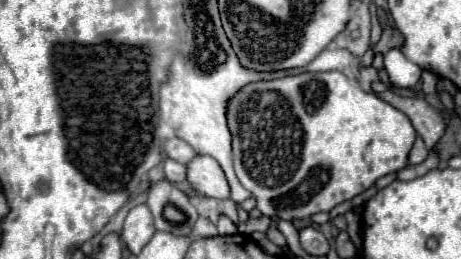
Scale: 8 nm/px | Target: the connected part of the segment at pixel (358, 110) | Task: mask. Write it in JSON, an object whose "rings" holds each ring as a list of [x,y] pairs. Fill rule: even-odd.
{"rings":[[[330,70],[330,72],[302,72],[302,74],[292,74],[292,76],[284,76],[284,78],[276,78],[276,80],[260,80],[260,82],[250,82],[248,86],[240,88],[230,100],[228,100],[228,108],[226,108],[226,116],[228,116],[228,128],[232,132],[232,150],[234,150],[234,168],[236,168],[236,176],[240,178],[242,186],[254,194],[256,198],[256,208],[262,212],[262,216],[268,218],[280,218],[280,220],[302,220],[302,218],[310,218],[318,212],[330,212],[334,206],[338,206],[340,202],[346,202],[358,194],[362,194],[364,190],[368,190],[378,178],[398,172],[408,164],[408,152],[416,140],[416,130],[412,126],[412,122],[408,120],[406,114],[402,114],[400,110],[392,108],[390,104],[386,104],[384,100],[380,100],[376,94],[372,92],[364,92],[356,82],[348,80],[342,72],[338,70]]]}

